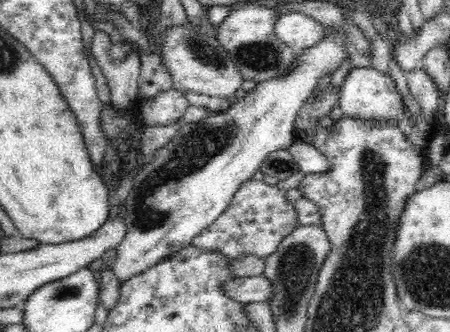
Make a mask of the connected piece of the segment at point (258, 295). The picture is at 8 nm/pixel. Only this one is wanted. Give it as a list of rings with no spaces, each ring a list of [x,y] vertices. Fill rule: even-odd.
[[[262,275],[231,278],[222,285],[222,290],[231,299],[245,304],[253,301],[267,301],[273,293],[270,281]]]

